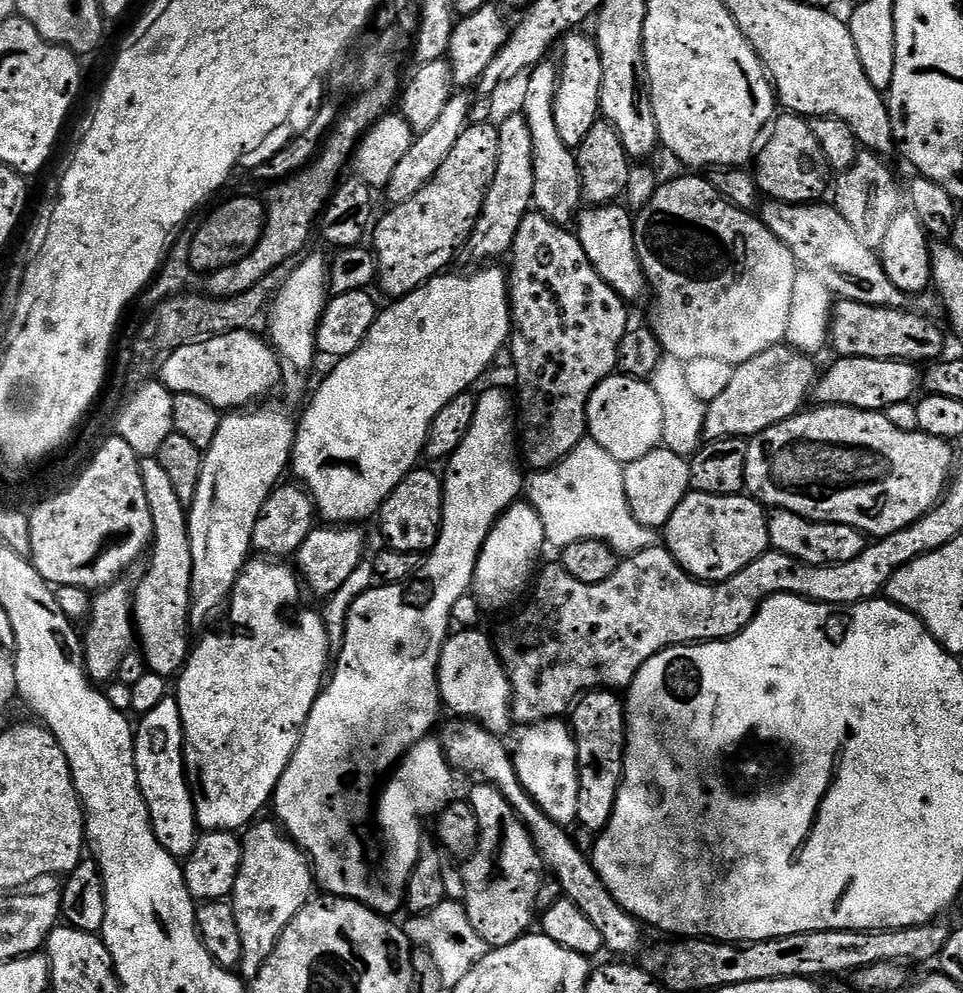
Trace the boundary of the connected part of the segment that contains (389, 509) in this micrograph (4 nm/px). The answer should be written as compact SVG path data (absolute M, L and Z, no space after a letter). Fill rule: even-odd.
M417 466L408 473L380 507L378 521L383 543L399 552L427 553L436 545L444 509L444 482L439 475Z

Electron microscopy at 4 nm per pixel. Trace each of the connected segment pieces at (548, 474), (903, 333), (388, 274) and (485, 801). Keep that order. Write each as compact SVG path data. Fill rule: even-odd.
M591 438L582 439L555 466L531 473L526 482L526 498L538 511L539 518L542 519L543 532L547 543L549 545L554 544L556 548L593 537L596 540L606 542L621 557L627 558L633 556L635 552L641 552L644 548L653 547L658 540L657 533L653 529L642 526L638 522L638 518L632 516L626 498L622 465L610 454L606 454L606 450L602 450L602 446L598 446Z
M837 299L832 310L830 348L831 351L836 351L835 355L837 357L936 362L945 355L944 332L935 324L936 322L935 319L908 308L883 308L882 306L870 306L862 302L854 302L853 300Z
M469 123L458 142L454 142L454 150L450 150L446 162L438 166L438 174L434 174L414 198L391 205L389 212L375 221L370 244L376 253L378 288L392 296L388 298L410 294L447 269L444 267L458 256L470 238L497 170L497 125Z
M476 782L471 786L472 793L468 796L472 803L471 815L480 819L481 829L495 837L498 843L494 848L496 872L494 868L494 875L484 887L476 889L467 897L466 907L470 923L474 925L474 930L478 930L478 938L482 938L489 949L501 948L510 946L510 942L525 935L531 929L528 927L531 926L532 919L535 916L537 919L536 899L538 890L546 879L546 869L528 827L521 822L520 815L510 806L510 802L506 802L504 795L493 784Z

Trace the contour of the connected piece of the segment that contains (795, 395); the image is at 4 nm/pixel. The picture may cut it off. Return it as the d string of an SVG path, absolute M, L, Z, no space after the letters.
M783 343L758 354L758 358L750 358L750 362L735 365L734 378L730 378L726 390L707 404L704 440L721 440L727 436L751 438L797 415L818 379L818 367L812 360L815 359L809 353Z

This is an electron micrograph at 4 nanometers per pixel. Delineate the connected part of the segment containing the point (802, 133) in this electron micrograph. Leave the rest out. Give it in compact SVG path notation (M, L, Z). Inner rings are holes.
M777 115L766 139L759 145L755 164L754 175L761 193L784 204L810 204L819 201L823 197L820 195L823 194L824 187L826 192L830 184L830 169L822 154L822 146L818 146L812 125L803 116Z

